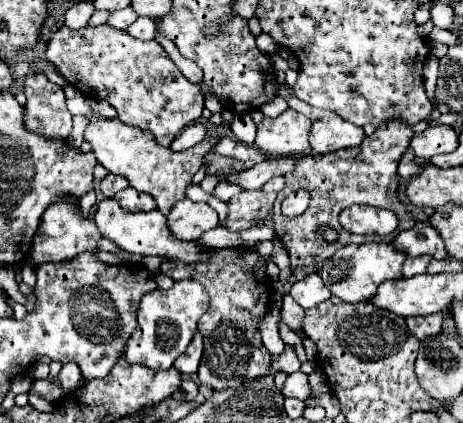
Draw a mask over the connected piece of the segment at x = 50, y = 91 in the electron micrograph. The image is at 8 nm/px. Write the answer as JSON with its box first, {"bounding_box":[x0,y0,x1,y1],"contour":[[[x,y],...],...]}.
{"bounding_box":[24,74,72,140],"contour":[[[30,74],[24,80],[24,94],[26,94],[26,106],[24,106],[24,128],[28,132],[34,132],[44,138],[52,140],[66,140],[72,130],[72,114],[66,110],[66,96],[64,90],[56,84],[48,82],[42,74]]]}

